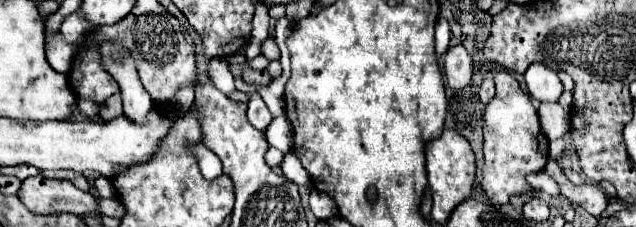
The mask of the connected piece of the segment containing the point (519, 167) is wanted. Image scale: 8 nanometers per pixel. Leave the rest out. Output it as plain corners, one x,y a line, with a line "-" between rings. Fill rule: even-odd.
496,73
496,95
484,111
484,179
482,189
492,203
504,205
512,195
528,193
528,173
542,171
548,161
548,139
540,131
540,121
530,95
520,87
514,73

